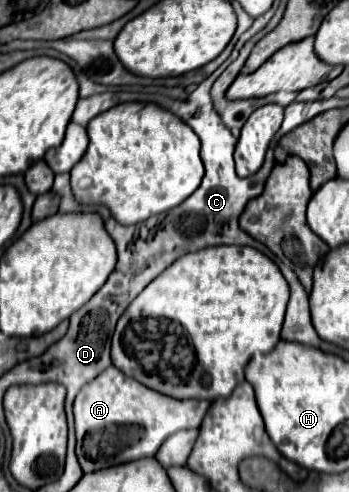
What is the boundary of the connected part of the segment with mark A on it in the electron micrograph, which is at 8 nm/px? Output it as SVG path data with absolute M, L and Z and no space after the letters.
M109 366L93 382L85 384L73 402L77 436L75 452L81 470L87 474L131 460L151 458L171 434L199 428L207 410L207 400L175 400L165 394L157 394L155 390L149 390L137 380L125 376L115 366Z

